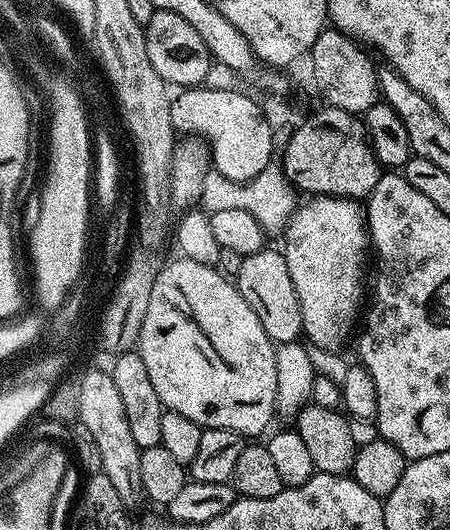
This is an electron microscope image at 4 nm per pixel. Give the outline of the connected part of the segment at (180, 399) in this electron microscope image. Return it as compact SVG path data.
M177 257L174 263L162 266L161 272L155 277L155 285L151 285L151 302L147 305L147 317L143 317L143 329L139 329L139 337L135 348L143 357L143 365L147 365L147 374L151 376L151 385L155 393L159 393L159 401L167 411L183 413L183 417L195 421L202 427L227 429L242 437L257 437L260 431L270 430L269 422L275 419L276 405L276 371L275 359L277 348L272 339L267 337L263 325L259 325L259 317L255 317L255 309L243 301L236 282L221 274L217 267L201 265L184 257Z

